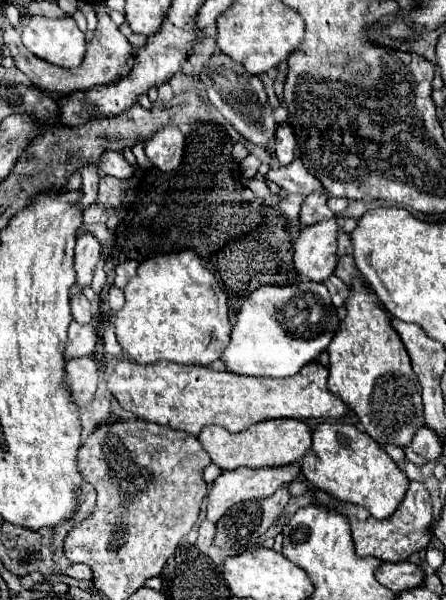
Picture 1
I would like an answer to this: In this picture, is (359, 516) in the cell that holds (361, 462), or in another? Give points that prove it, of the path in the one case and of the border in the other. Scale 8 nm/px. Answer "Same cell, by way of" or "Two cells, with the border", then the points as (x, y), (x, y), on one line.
Two cells, with the border (313, 490), (321, 490), (328, 493), (333, 499), (341, 503), (365, 507), (375, 519), (385, 520), (393, 515), (401, 506), (407, 494), (410, 481)

